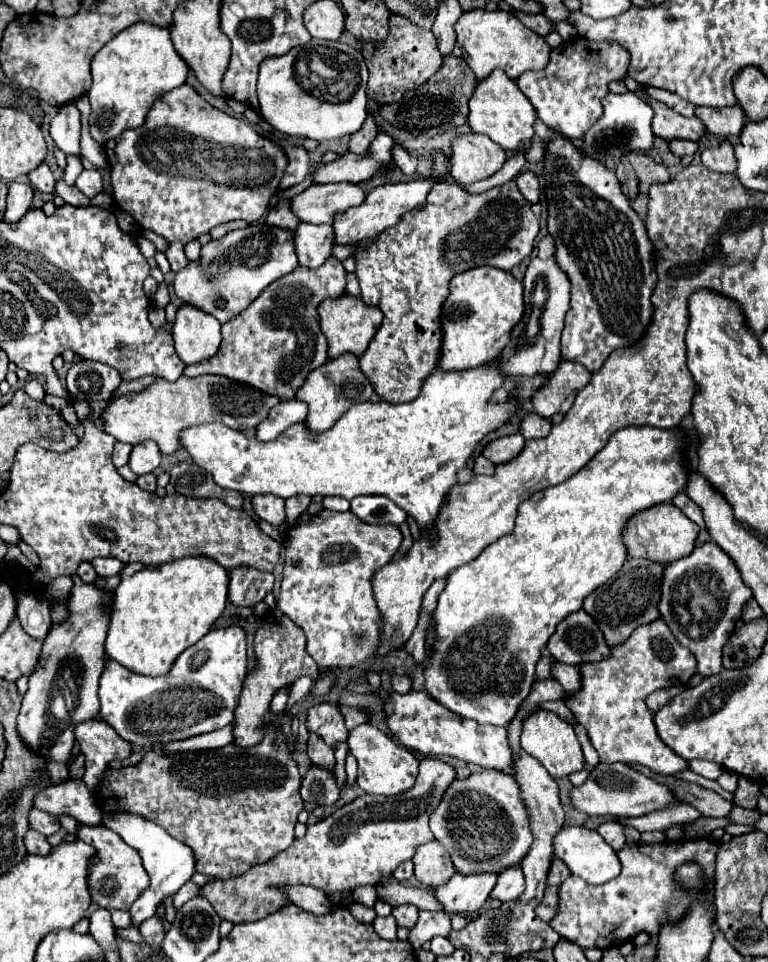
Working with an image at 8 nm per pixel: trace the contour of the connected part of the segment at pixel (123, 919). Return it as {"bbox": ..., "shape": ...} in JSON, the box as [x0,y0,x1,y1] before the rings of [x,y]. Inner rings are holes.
{"bbox":[110,911,132,929],"shape":[[[110,911],[112,913],[112,921],[118,929],[126,929],[126,927],[132,927],[132,919],[130,919],[130,913],[128,911]]]}

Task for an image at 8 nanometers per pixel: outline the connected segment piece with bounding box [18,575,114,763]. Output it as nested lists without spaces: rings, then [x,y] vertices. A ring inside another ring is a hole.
[[[72,577],[74,587],[68,597],[68,619],[60,625],[52,625],[48,635],[44,637],[42,651],[36,663],[34,673],[28,681],[28,691],[22,699],[22,709],[18,715],[18,731],[20,737],[34,749],[48,755],[50,761],[68,763],[72,745],[74,745],[74,729],[76,723],[94,719],[100,711],[98,701],[98,681],[106,665],[104,655],[104,639],[110,625],[114,595],[96,585],[80,583],[80,577]],[[58,691],[62,695],[62,713],[54,711],[52,693]]]

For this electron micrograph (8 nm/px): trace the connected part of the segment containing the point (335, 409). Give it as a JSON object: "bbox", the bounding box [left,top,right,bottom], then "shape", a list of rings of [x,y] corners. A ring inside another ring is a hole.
{"bbox":[296,355,372,433],"shape":[[[342,355],[338,359],[326,361],[320,369],[314,369],[304,385],[296,391],[296,399],[304,401],[308,405],[308,417],[304,425],[312,433],[322,433],[330,429],[352,405],[364,403],[372,395],[372,385],[362,377],[360,367],[358,367],[358,357],[356,355]],[[342,391],[344,391],[344,401],[342,401]]]}

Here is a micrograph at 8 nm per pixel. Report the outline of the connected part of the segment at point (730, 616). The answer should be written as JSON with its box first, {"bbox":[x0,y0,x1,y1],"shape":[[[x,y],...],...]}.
{"bbox":[658,543,752,677],"shape":[[[704,543],[688,557],[672,561],[666,567],[658,611],[672,629],[674,637],[696,657],[696,671],[702,677],[720,673],[722,649],[738,619],[742,617],[742,605],[750,597],[752,593],[744,585],[740,571],[732,559],[714,543]]]}

